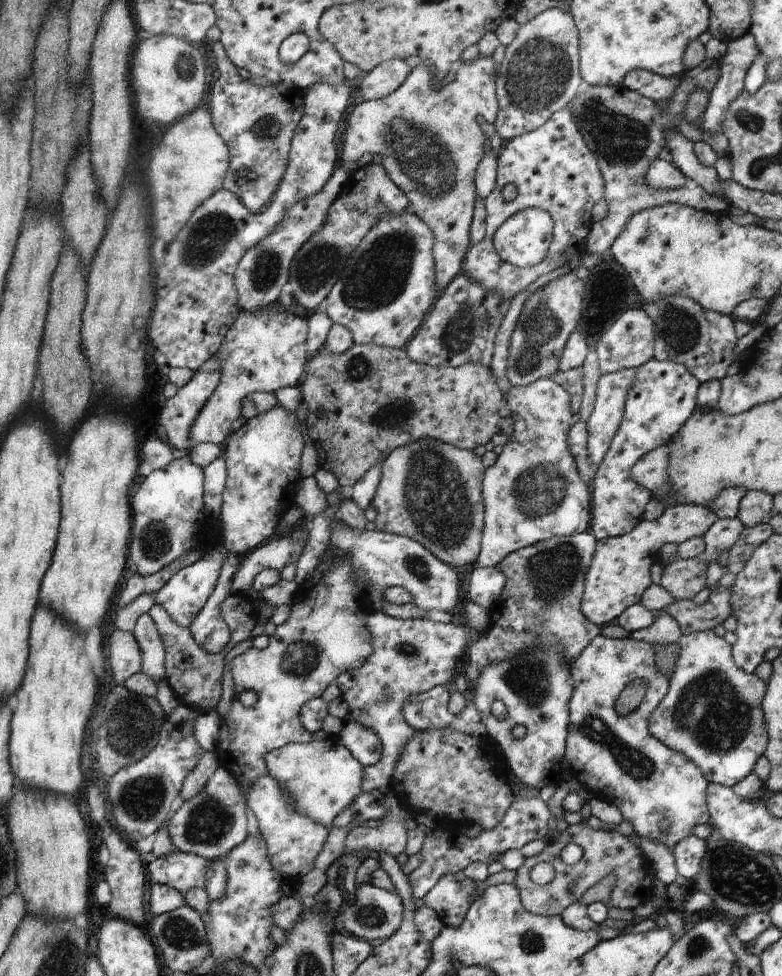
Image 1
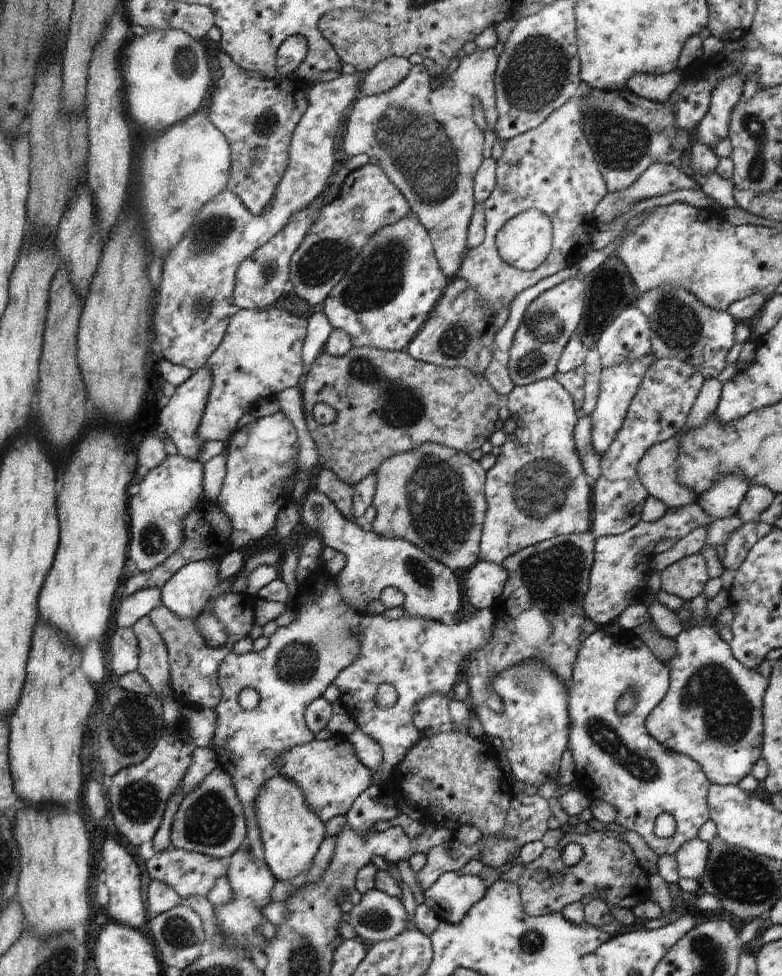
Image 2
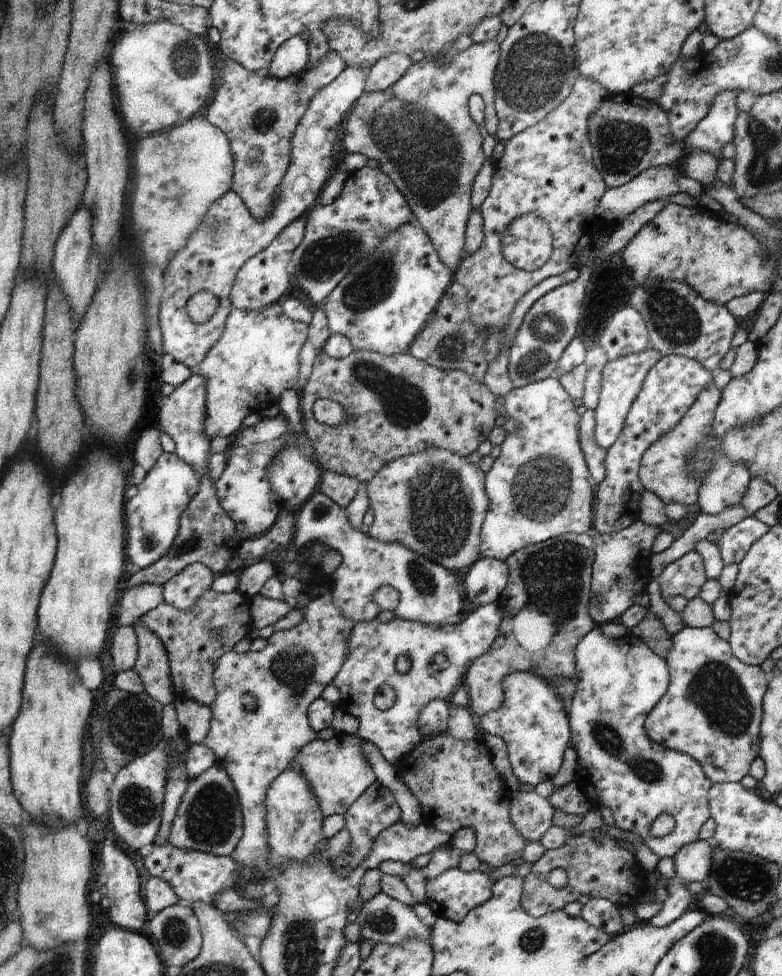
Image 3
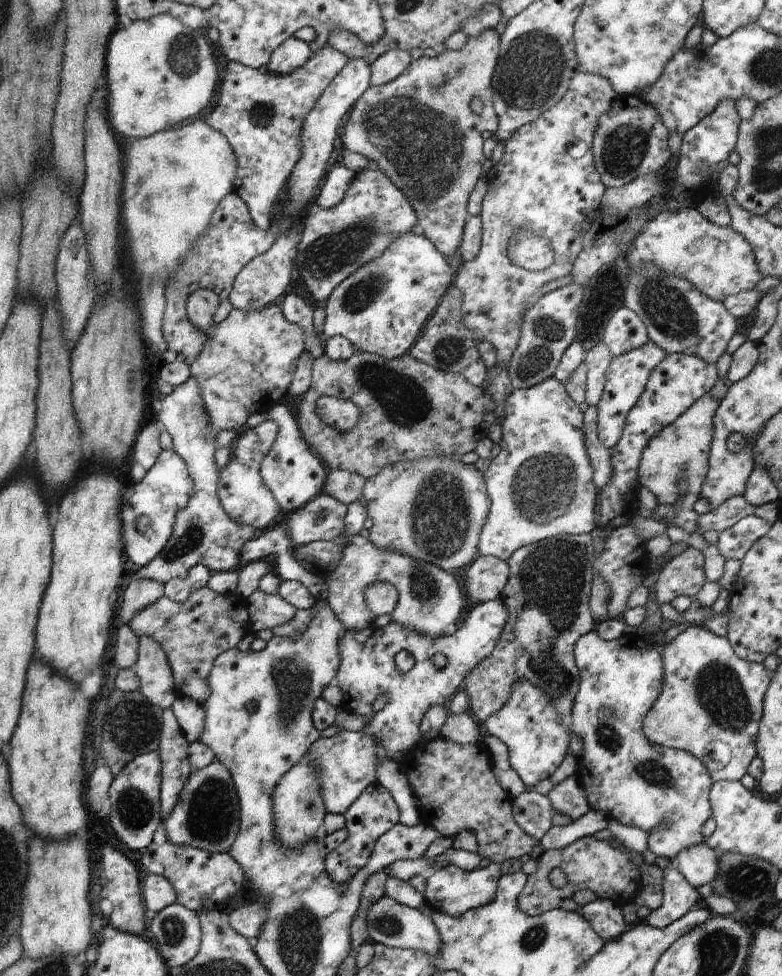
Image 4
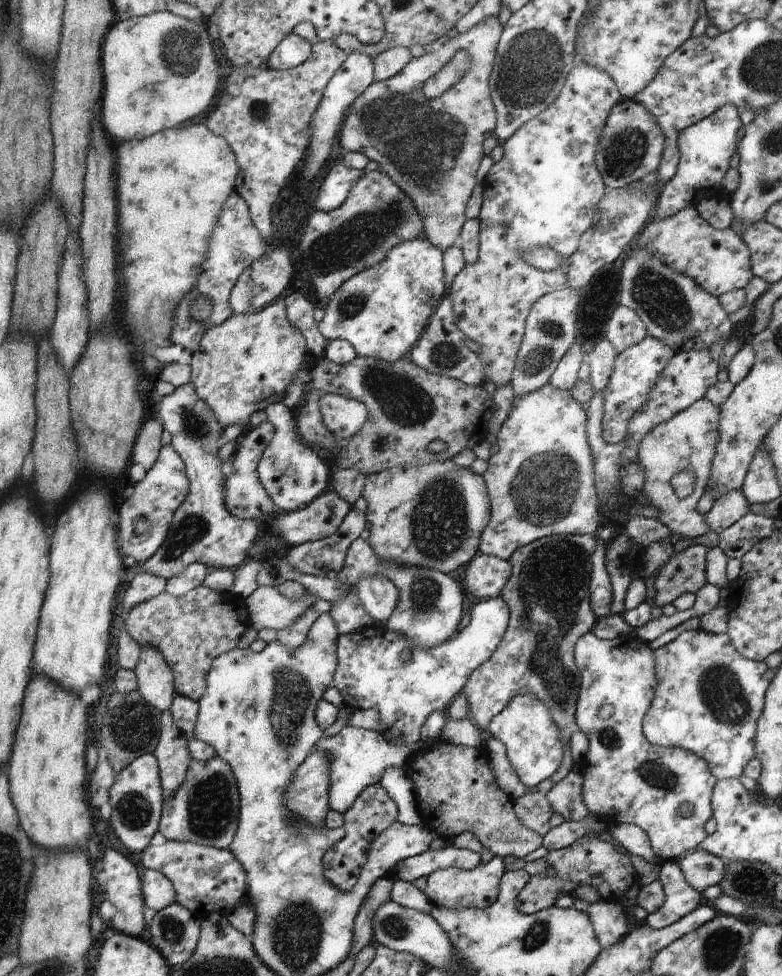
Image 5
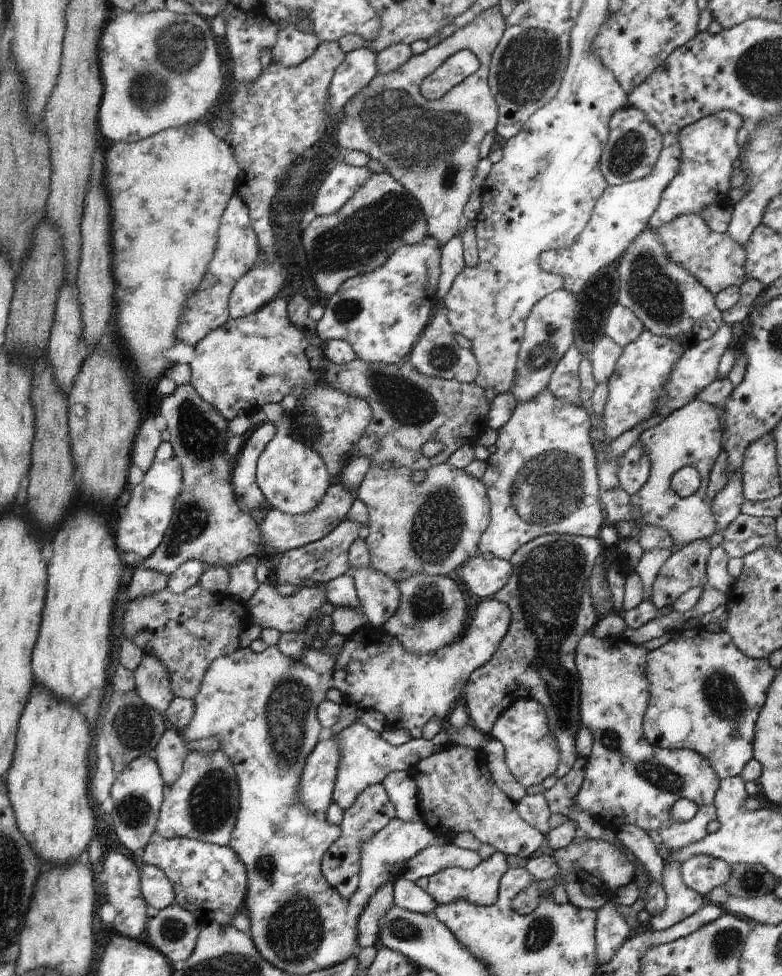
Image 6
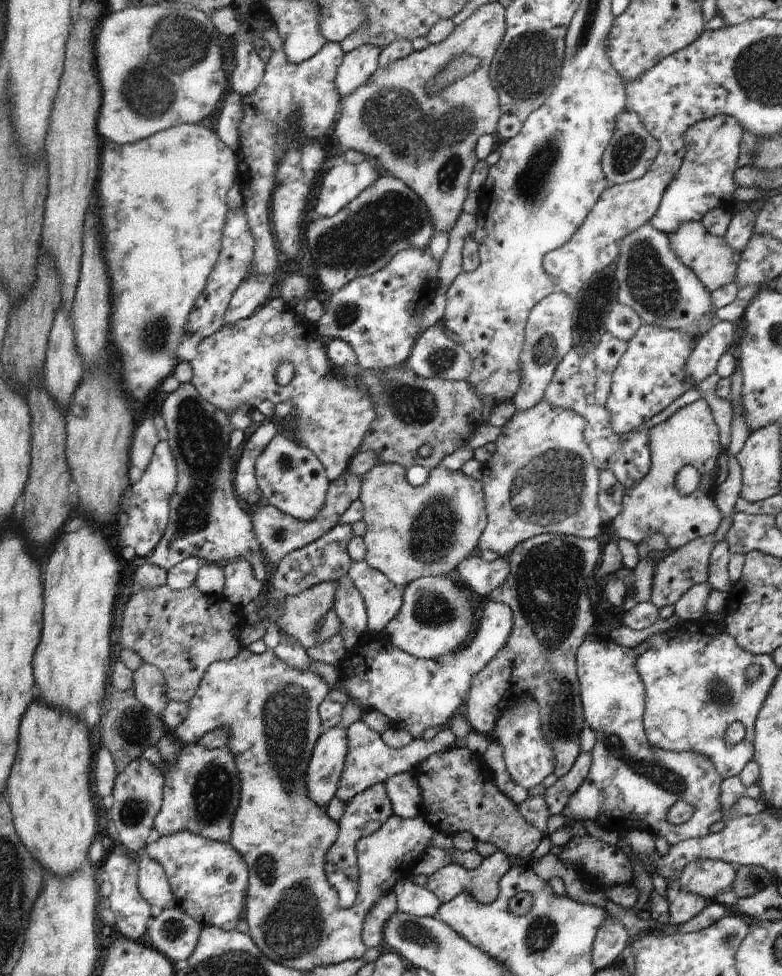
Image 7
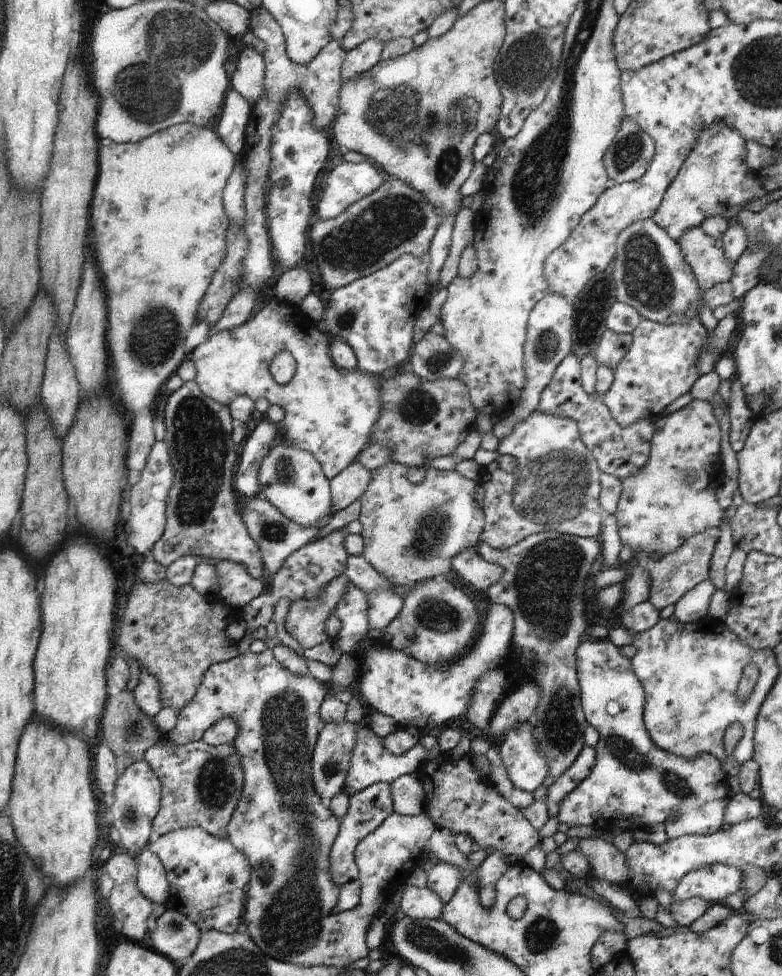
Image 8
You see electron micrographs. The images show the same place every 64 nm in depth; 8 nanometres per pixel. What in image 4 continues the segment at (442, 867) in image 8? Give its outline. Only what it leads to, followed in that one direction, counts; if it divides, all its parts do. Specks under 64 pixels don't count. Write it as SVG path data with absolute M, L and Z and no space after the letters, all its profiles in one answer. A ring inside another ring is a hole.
M490 863L486 868L478 867L468 872L454 865L445 866L427 879L426 890L423 894L425 902L431 905L433 910L458 918L470 909L494 902L496 884L501 876L500 865L494 863Z

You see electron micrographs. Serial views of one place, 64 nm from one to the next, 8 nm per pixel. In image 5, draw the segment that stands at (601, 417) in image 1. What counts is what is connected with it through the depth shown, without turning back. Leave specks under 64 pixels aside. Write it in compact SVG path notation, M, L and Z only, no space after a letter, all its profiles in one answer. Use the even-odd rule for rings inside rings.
M646 335L640 344L629 346L624 349L624 352L618 354L612 374L602 394L604 398L604 416L601 420L602 440L608 444L615 444L623 439L628 430L628 420L632 418L632 414L636 414L636 410L640 410L648 402L652 384L656 384L660 372L664 370L664 366L674 354L675 352L672 352L664 342L650 335Z

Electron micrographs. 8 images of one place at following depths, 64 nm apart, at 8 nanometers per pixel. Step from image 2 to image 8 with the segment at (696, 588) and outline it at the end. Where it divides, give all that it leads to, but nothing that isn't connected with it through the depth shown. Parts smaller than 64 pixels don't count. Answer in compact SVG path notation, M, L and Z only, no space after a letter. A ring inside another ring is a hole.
M706 528L704 532L692 536L680 548L656 562L650 560L647 554L638 552L638 564L642 565L642 568L646 568L650 574L649 601L654 608L661 611L666 606L675 605L686 592L709 578L710 562L719 536L719 528Z

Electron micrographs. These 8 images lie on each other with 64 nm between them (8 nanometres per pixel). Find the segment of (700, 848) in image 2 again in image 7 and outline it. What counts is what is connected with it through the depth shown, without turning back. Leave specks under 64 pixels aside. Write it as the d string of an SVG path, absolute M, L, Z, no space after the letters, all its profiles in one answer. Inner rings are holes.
M696 860L682 870L680 888L713 901L718 892L730 888L736 878L736 867L724 861Z

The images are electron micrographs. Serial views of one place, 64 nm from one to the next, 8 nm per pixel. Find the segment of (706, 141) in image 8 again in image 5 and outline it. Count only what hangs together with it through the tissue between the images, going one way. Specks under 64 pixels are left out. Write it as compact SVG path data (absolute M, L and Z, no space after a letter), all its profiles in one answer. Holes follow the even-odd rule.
M724 104L710 116L685 128L678 135L680 151L676 174L664 184L659 193L655 218L668 218L684 208L695 207L700 200L710 197L722 197L722 180L730 169L730 158L738 150L738 130L742 127L740 114L736 106Z

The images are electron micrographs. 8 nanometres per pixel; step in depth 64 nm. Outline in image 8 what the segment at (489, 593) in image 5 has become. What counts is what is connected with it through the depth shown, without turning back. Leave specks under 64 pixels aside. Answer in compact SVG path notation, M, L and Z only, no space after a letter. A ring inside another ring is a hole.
M476 548L464 550L452 560L452 570L462 576L476 590L486 590L502 578L503 570L498 564L484 560Z

